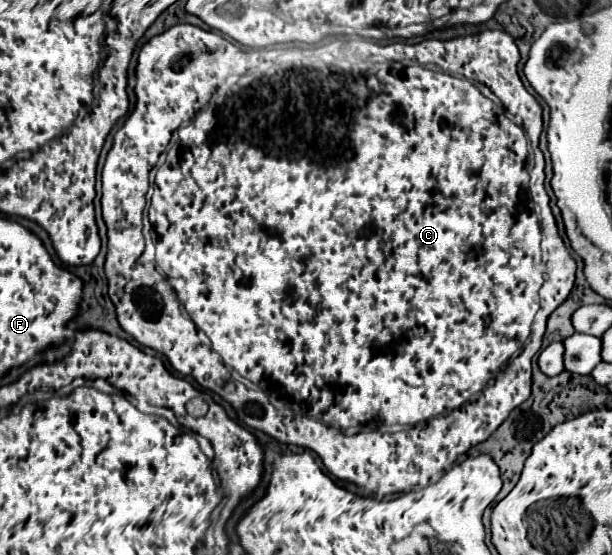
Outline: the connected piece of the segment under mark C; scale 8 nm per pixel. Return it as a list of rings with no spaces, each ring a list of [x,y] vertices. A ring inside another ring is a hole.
[[[179,23],[179,25],[173,25],[173,27],[171,27],[171,29],[167,29],[167,31],[165,31],[165,33],[161,33],[161,35],[157,35],[157,37],[153,37],[153,39],[149,39],[149,41],[147,41],[147,43],[145,43],[145,45],[143,45],[143,47],[141,47],[141,51],[139,51],[139,57],[137,57],[137,67],[135,67],[135,97],[137,97],[137,103],[135,103],[135,109],[133,109],[133,113],[131,113],[131,115],[129,115],[129,117],[127,117],[127,121],[125,121],[125,125],[123,125],[123,127],[121,127],[121,129],[119,129],[119,131],[117,131],[117,133],[115,133],[115,141],[113,141],[113,147],[111,147],[111,151],[109,151],[109,155],[107,155],[107,161],[105,161],[105,167],[103,167],[103,197],[101,197],[101,213],[103,213],[103,221],[105,221],[105,225],[107,225],[107,257],[105,257],[105,275],[107,275],[107,281],[109,281],[109,299],[111,299],[111,301],[113,301],[113,305],[115,305],[115,311],[117,311],[117,321],[119,321],[119,325],[121,325],[121,327],[123,327],[123,331],[125,331],[125,333],[129,333],[129,335],[131,335],[131,337],[133,337],[133,339],[135,339],[135,341],[137,341],[137,343],[141,343],[141,345],[143,345],[143,347],[149,347],[149,349],[153,349],[153,351],[157,351],[157,353],[161,353],[161,355],[165,355],[165,357],[167,357],[167,359],[169,359],[169,363],[171,363],[171,367],[173,367],[173,369],[175,369],[175,371],[179,371],[179,373],[181,373],[181,375],[191,375],[191,377],[193,377],[193,379],[195,379],[195,381],[197,381],[197,383],[199,383],[199,385],[201,385],[201,387],[205,387],[205,389],[209,389],[209,391],[213,391],[213,393],[217,393],[217,395],[219,395],[219,397],[223,397],[223,399],[225,399],[225,401],[227,401],[227,403],[231,403],[231,407],[233,407],[233,409],[235,409],[235,413],[237,413],[237,419],[239,419],[239,421],[243,421],[243,423],[245,423],[245,425],[247,425],[247,427],[251,427],[251,429],[257,429],[257,431],[263,431],[263,433],[267,433],[267,435],[269,435],[269,437],[273,437],[273,439],[277,439],[277,441],[279,441],[279,443],[287,443],[287,445],[299,445],[299,447],[305,447],[305,449],[311,449],[311,451],[315,451],[315,453],[317,453],[317,455],[319,455],[319,457],[321,457],[321,461],[323,461],[323,463],[325,463],[325,467],[327,467],[327,471],[329,471],[329,473],[331,473],[331,475],[335,475],[335,477],[337,477],[337,479],[343,479],[343,481],[351,481],[351,483],[355,483],[355,485],[359,485],[359,487],[367,487],[367,489],[369,489],[369,491],[371,491],[371,493],[375,493],[375,495],[379,495],[379,497],[383,497],[383,495],[391,495],[391,493],[405,493],[405,491],[413,491],[413,489],[419,489],[419,487],[425,487],[425,485],[429,485],[429,483],[431,483],[431,481],[435,481],[435,479],[437,479],[437,477],[439,477],[439,475],[441,475],[441,473],[443,473],[443,471],[445,471],[445,469],[449,469],[449,467],[451,467],[451,465],[453,465],[453,463],[455,463],[455,461],[457,461],[457,457],[459,457],[459,455],[463,455],[463,453],[467,453],[467,451],[469,451],[469,449],[471,449],[471,447],[475,447],[475,445],[479,445],[479,443],[483,443],[483,441],[485,441],[485,439],[487,439],[487,437],[489,437],[489,435],[491,435],[491,433],[493,433],[493,431],[495,431],[495,429],[497,429],[497,427],[499,427],[499,425],[501,425],[501,423],[503,423],[503,421],[505,421],[505,419],[507,419],[507,415],[509,415],[509,413],[511,413],[511,411],[513,411],[513,409],[515,409],[515,407],[519,407],[519,405],[521,405],[521,403],[523,403],[523,401],[525,401],[525,399],[527,399],[527,397],[529,397],[529,395],[531,395],[531,363],[529,363],[529,361],[531,361],[531,359],[533,359],[533,355],[535,355],[535,353],[537,353],[537,351],[539,351],[539,349],[541,349],[541,347],[542,347],[542,343],[543,343],[543,342],[542,342],[542,341],[543,341],[543,333],[545,333],[545,331],[546,331],[546,324],[547,324],[547,319],[548,319],[548,317],[549,317],[549,315],[551,315],[551,313],[553,313],[553,311],[555,311],[555,309],[557,309],[557,307],[559,307],[559,305],[561,305],[561,303],[563,303],[563,301],[565,301],[565,299],[567,299],[567,295],[569,295],[569,291],[571,291],[571,287],[573,287],[573,281],[575,281],[575,269],[577,269],[577,265],[575,265],[575,261],[573,261],[573,257],[571,257],[571,255],[569,255],[569,251],[567,251],[567,249],[565,249],[565,245],[563,245],[563,239],[561,239],[561,237],[559,237],[559,233],[557,233],[557,225],[555,225],[555,219],[553,219],[553,213],[551,213],[551,209],[549,209],[549,207],[545,207],[545,209],[543,209],[543,211],[541,211],[541,227],[539,227],[539,221],[537,221],[537,215],[535,215],[535,211],[533,211],[533,203],[531,203],[531,199],[529,199],[529,187],[527,187],[527,183],[529,183],[529,175],[545,175],[545,173],[543,173],[543,169],[545,169],[545,159],[543,159],[543,153],[541,153],[541,151],[539,151],[539,135],[541,135],[541,129],[543,129],[543,119],[541,119],[541,107],[539,107],[539,103],[537,103],[537,101],[535,101],[535,97],[533,97],[533,95],[529,95],[529,93],[527,93],[527,89],[525,89],[525,87],[523,87],[523,83],[521,83],[521,79],[519,79],[519,73],[517,73],[517,63],[519,63],[519,49],[517,49],[517,45],[515,45],[515,41],[513,41],[513,39],[511,39],[511,35],[509,35],[509,33],[505,33],[505,31],[483,31],[483,33],[477,33],[477,35],[467,35],[467,37],[459,37],[459,39],[451,39],[451,41],[439,41],[439,39],[427,39],[427,41],[421,41],[421,43],[417,43],[417,45],[407,45],[407,43],[399,43],[399,42],[393,42],[393,43],[391,43],[391,44],[388,44],[388,45],[385,45],[385,47],[383,47],[383,45],[381,45],[381,44],[380,44],[380,43],[378,43],[378,42],[376,42],[376,43],[375,43],[375,42],[374,42],[374,41],[371,41],[371,40],[365,40],[365,39],[360,39],[360,41],[359,41],[359,39],[353,39],[353,40],[352,40],[352,41],[351,41],[351,40],[350,40],[350,39],[344,39],[344,43],[343,43],[343,42],[342,42],[342,41],[341,41],[341,40],[339,40],[339,39],[334,39],[334,40],[332,40],[332,41],[331,41],[331,42],[330,42],[330,43],[328,43],[328,45],[327,45],[327,44],[324,44],[324,45],[322,45],[322,47],[318,47],[318,46],[314,46],[314,47],[312,47],[312,48],[310,48],[310,47],[304,47],[304,48],[301,48],[301,47],[296,47],[296,50],[295,50],[295,48],[272,48],[272,49],[256,49],[256,50],[244,50],[244,51],[241,51],[241,49],[239,49],[239,47],[237,47],[237,45],[233,45],[233,43],[231,43],[231,41],[227,41],[227,39],[225,39],[225,37],[221,37],[221,35],[217,35],[217,33],[213,33],[213,31],[205,31],[205,29],[201,29],[201,27],[193,27],[193,25],[185,25],[185,23]],[[401,59],[415,59],[415,61],[417,61],[417,65],[399,65],[399,61],[401,61]],[[423,63],[433,63],[433,65],[437,65],[437,67],[441,67],[441,71],[431,71],[431,69],[427,69],[427,67],[423,67]],[[229,75],[243,75],[243,77],[241,77],[241,79],[237,79],[237,83],[233,83],[233,85],[229,85],[229,87],[227,87],[227,89],[219,89],[219,93],[217,93],[217,95],[215,95],[215,97],[213,97],[213,99],[211,99],[211,95],[213,95],[213,91],[217,91],[217,87],[219,87],[219,85],[221,85],[221,83],[223,83],[223,81],[225,81],[225,79],[227,79],[227,77],[229,77]],[[471,81],[475,81],[475,83],[483,83],[483,85],[487,85],[487,87],[489,87],[489,89],[491,89],[491,91],[493,91],[493,93],[495,93],[495,95],[497,95],[497,97],[499,97],[499,101],[501,101],[501,103],[503,103],[503,107],[505,107],[505,109],[507,109],[507,111],[509,111],[509,113],[511,113],[511,115],[515,115],[515,117],[519,117],[519,121],[521,121],[521,127],[523,127],[523,129],[525,129],[525,131],[527,131],[527,135],[529,135],[529,141],[531,141],[531,149],[533,149],[533,167],[529,167],[529,173],[527,173],[527,169],[525,169],[525,159],[527,159],[527,139],[525,139],[525,133],[523,133],[523,129],[521,129],[521,127],[519,127],[519,125],[515,125],[515,123],[513,123],[513,121],[509,121],[509,119],[507,119],[507,117],[505,117],[505,113],[503,113],[503,109],[501,109],[501,107],[497,107],[497,105],[495,105],[495,103],[493,103],[493,101],[489,101],[489,99],[487,99],[487,97],[485,97],[485,95],[481,95],[481,93],[479,93],[479,89],[477,89],[477,87],[475,87],[475,85],[473,85],[473,83],[471,83]],[[373,93],[375,93],[375,97],[383,97],[383,99],[381,99],[381,103],[377,103],[377,99],[375,99],[375,101],[373,101],[373,99],[371,99],[371,95],[373,95]],[[307,109],[315,109],[315,111],[323,111],[323,109],[329,109],[329,111],[335,111],[335,109],[339,109],[339,111],[337,111],[337,113],[341,113],[341,115],[343,115],[343,113],[345,113],[345,109],[347,109],[347,117],[349,117],[349,121],[351,121],[351,127],[347,127],[347,123],[345,123],[345,119],[333,119],[333,117],[303,117],[303,115],[305,115],[305,113],[307,113]],[[175,129],[179,129],[179,139],[177,139],[177,143],[175,143],[175,145],[173,145],[173,149],[171,149],[171,151],[169,151],[169,153],[167,153],[167,161],[165,161],[165,165],[163,165],[163,167],[159,167],[159,171],[157,171],[157,177],[155,177],[155,191],[153,191],[153,189],[149,189],[149,188],[150,188],[150,182],[149,182],[149,171],[151,171],[151,169],[153,169],[153,165],[155,165],[155,163],[157,163],[157,159],[159,159],[159,155],[161,155],[161,153],[163,153],[163,151],[165,151],[165,147],[167,147],[167,143],[169,143],[169,139],[171,139],[171,133],[173,133],[173,131],[175,131]],[[527,339],[529,339],[529,343],[527,343],[527,345],[525,345],[525,347],[523,347],[523,351],[521,351],[521,353],[519,353],[519,355],[517,355],[517,357],[515,357],[515,361],[513,361],[513,365],[511,365],[511,363],[509,363],[509,359],[511,359],[511,357],[513,357],[513,355],[515,355],[515,353],[517,353],[517,351],[519,351],[519,349],[521,349],[521,345],[523,345],[523,343],[525,343],[525,341],[527,341]],[[227,365],[229,365],[229,367],[233,367],[233,369],[235,369],[235,371],[237,371],[237,373],[239,373],[239,375],[241,375],[241,377],[243,377],[243,379],[247,379],[247,381],[249,381],[249,387],[247,387],[247,385],[245,385],[245,383],[241,383],[241,381],[235,381],[235,379],[233,379],[233,377],[231,377],[231,371],[229,371],[229,369],[227,369]],[[491,379],[495,379],[495,383],[493,383],[493,385],[491,385],[491,387],[485,387],[485,385],[487,385],[487,383],[489,383],[489,381],[491,381]],[[393,425],[401,425],[401,429],[399,429],[399,431],[387,431],[387,429],[389,429],[389,427],[393,427]]]

